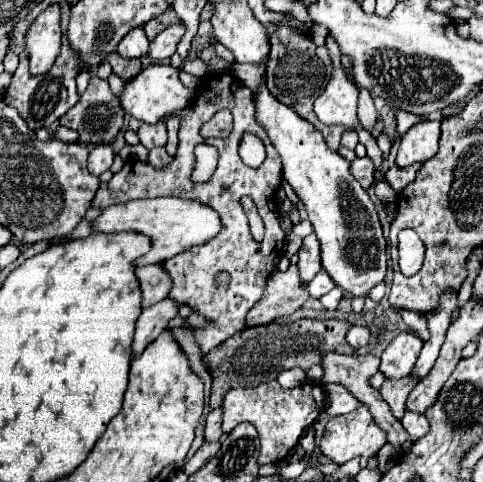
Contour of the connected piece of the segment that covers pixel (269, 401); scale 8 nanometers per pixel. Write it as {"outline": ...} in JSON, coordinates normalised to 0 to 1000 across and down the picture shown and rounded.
{"outline":[[[555,790],[526,807],[472,811],[472,820],[460,832],[460,844],[464,844],[464,878],[460,878],[464,898],[476,898],[493,878],[505,873],[530,882],[542,919],[538,965],[547,965],[547,961],[584,956],[600,944],[600,936],[621,911],[621,898],[634,886],[642,886],[671,849],[671,811],[663,799],[646,799],[646,795],[629,795],[609,807],[588,807],[580,803],[576,790]]]}

